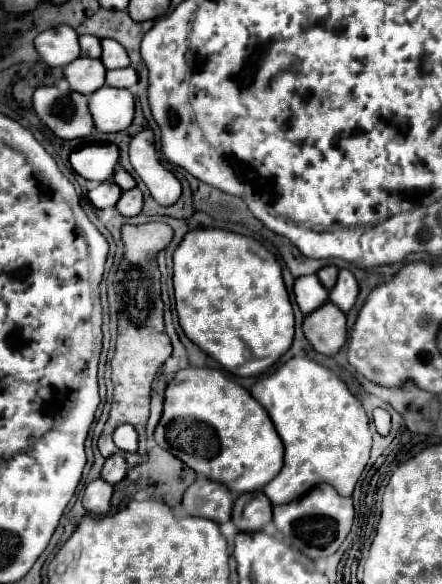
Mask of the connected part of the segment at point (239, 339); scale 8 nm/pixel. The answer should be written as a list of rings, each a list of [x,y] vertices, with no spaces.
[[[191,230],[173,254],[173,286],[179,324],[185,336],[207,356],[215,358],[229,374],[259,376],[267,372],[293,342],[293,308],[277,258],[257,240],[225,230]]]

